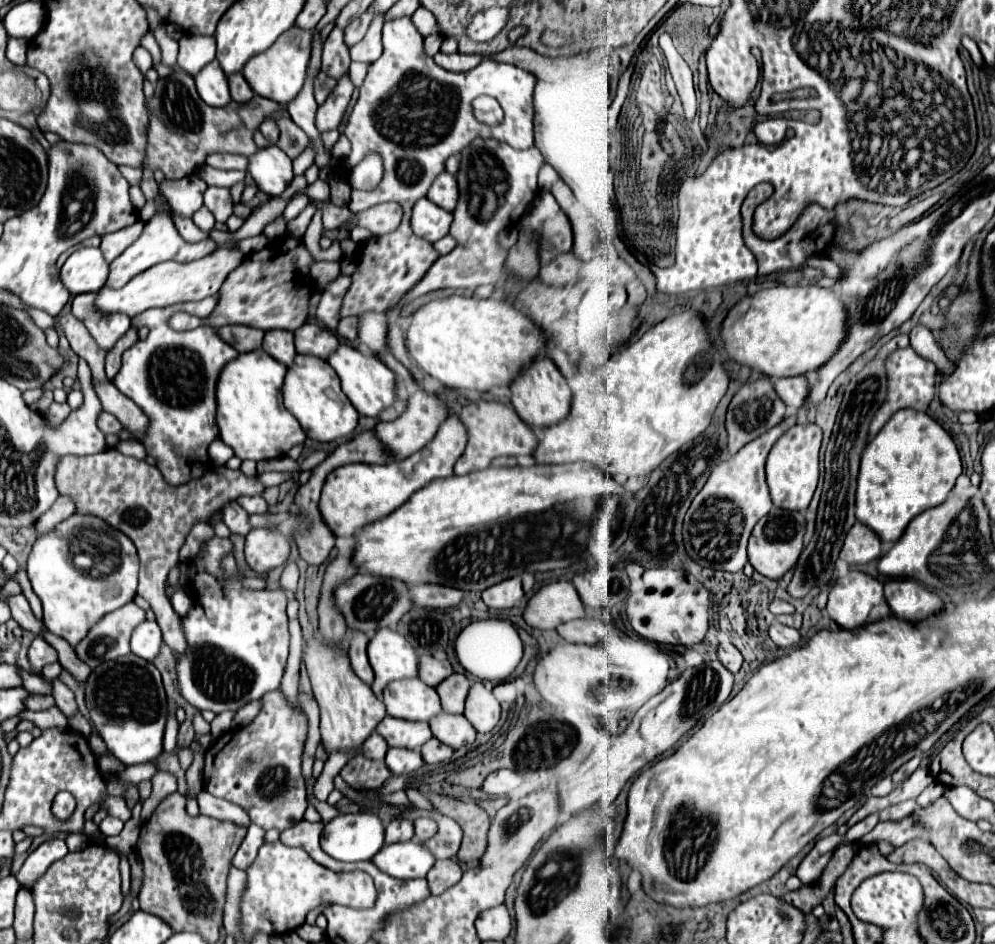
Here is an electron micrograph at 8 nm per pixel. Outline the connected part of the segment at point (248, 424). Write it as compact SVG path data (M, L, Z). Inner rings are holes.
M249 351L237 355L223 367L217 381L217 427L219 437L233 447L239 459L275 459L287 455L293 445L305 441L305 433L299 421L285 409L281 397L281 385L287 367L277 363L265 351Z

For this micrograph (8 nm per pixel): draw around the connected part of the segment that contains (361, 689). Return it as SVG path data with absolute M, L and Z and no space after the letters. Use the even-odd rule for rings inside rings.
M307 637L303 649L303 661L313 687L313 695L321 711L321 743L329 751L361 749L363 741L375 731L379 721L387 715L385 705L377 699L367 683L361 683L349 667L349 657L341 645L325 647L319 637Z

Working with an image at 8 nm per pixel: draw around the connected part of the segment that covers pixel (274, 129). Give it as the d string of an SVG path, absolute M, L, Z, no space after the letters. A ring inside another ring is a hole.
M265 119L259 129L261 129L261 133L263 133L271 143L277 143L277 139L279 139L279 127L277 127L275 119Z

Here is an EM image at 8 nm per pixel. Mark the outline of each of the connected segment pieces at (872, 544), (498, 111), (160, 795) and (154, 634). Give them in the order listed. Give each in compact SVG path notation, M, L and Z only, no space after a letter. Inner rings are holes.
M855 523L845 537L845 545L839 555L849 565L865 565L881 557L881 539L863 523Z
M481 95L473 101L473 115L485 123L485 125L497 125L503 119L503 109L497 103L497 99L487 95Z
M157 771L151 777L151 783L153 783L153 793L151 793L149 799L143 801L143 811L141 811L141 819L143 821L147 821L153 815L153 811L157 809L157 805L165 797L169 797L171 793L177 791L177 779L171 773L167 773L167 771Z
M145 621L141 623L131 637L131 651L145 659L145 661L153 661L157 657L157 651L161 649L161 631L159 625L155 621Z

